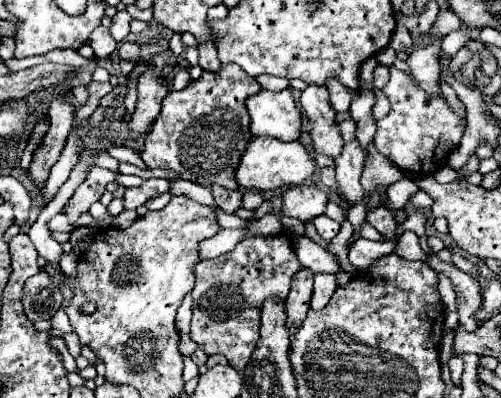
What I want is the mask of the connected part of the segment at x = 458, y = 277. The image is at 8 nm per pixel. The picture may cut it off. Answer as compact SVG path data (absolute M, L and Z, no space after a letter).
M435 254L429 256L427 264L435 270L435 272L445 272L453 286L455 286L455 292L459 296L459 324L465 328L465 330L475 330L479 326L479 322L473 318L473 314L477 312L477 308L481 306L479 304L479 298L481 298L481 286L477 280L473 280L469 274L461 272L457 266L451 266L451 264L445 264L441 262Z

